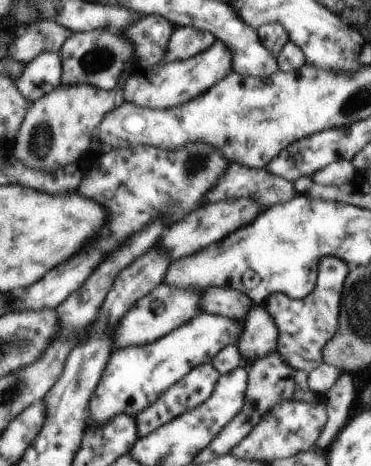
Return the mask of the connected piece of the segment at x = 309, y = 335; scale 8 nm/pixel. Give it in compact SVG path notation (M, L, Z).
M326 257L320 262L314 290L306 298L292 299L289 295L275 293L262 304L279 330L276 351L283 364L289 364L291 368L307 374L321 366L321 350L325 350L328 343L336 337L340 327L339 306L343 298L341 290L344 290L343 284L347 284L345 278L349 274L349 268L343 259Z

